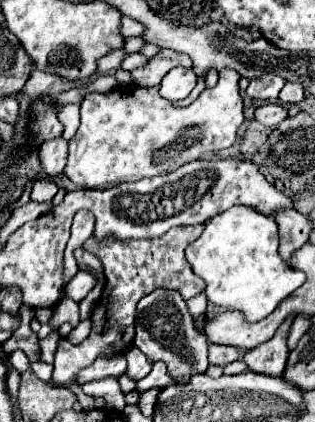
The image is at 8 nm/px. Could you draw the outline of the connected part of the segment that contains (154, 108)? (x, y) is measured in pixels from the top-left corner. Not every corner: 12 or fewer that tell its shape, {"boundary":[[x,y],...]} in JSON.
{"boundary":[[237,71],[191,105],[159,87],[87,93],[65,175],[165,175],[235,143]]}

